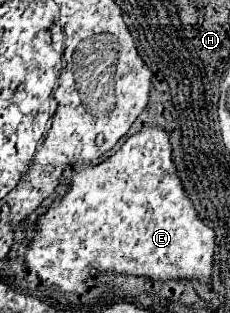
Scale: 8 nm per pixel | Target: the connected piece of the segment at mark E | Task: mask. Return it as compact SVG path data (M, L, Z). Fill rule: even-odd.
M144 127L104 163L72 171L66 195L56 207L50 207L42 215L38 227L34 239L26 245L26 263L38 273L44 285L56 287L58 291L82 293L88 287L86 283L102 271L146 275L154 281L196 279L204 285L210 283L214 231L196 217L196 211L180 185L172 163L172 147L164 129Z

